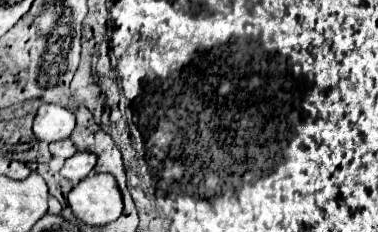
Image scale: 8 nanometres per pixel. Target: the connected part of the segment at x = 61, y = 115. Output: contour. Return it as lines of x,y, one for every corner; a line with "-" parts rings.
42,104
34,118
34,134
38,140
56,142
72,134
76,126
74,114
58,104

